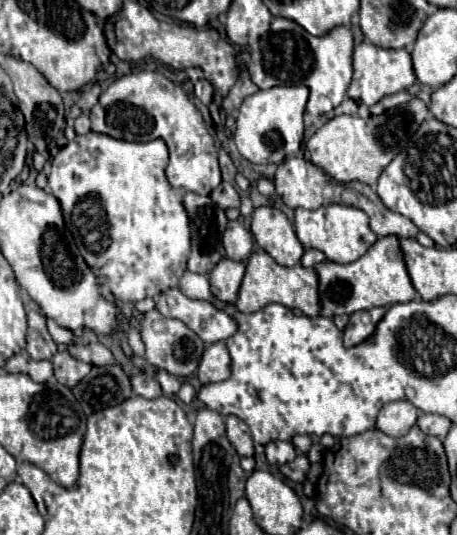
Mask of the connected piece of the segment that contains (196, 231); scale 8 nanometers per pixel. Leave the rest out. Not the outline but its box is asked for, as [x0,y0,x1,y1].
[183,192,227,274]

